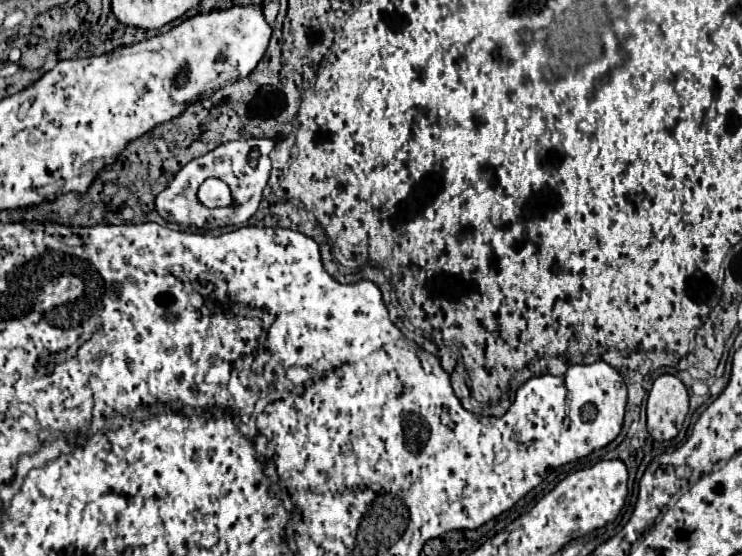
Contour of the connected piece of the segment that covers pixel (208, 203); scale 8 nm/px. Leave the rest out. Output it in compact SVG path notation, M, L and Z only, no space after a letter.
M205 179L197 189L197 199L205 207L231 207L233 197L225 181L221 179Z

